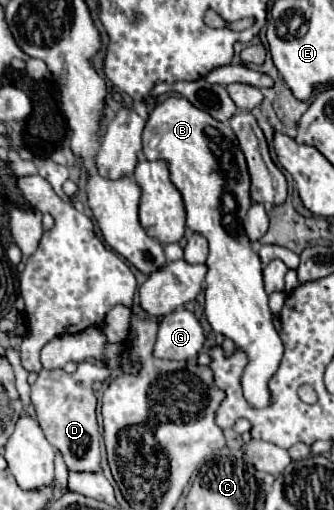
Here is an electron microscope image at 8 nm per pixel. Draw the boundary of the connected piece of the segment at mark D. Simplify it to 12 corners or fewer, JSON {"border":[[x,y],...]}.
{"border":[[109,368],[41,370],[35,420],[69,472],[103,472],[93,382]]}

